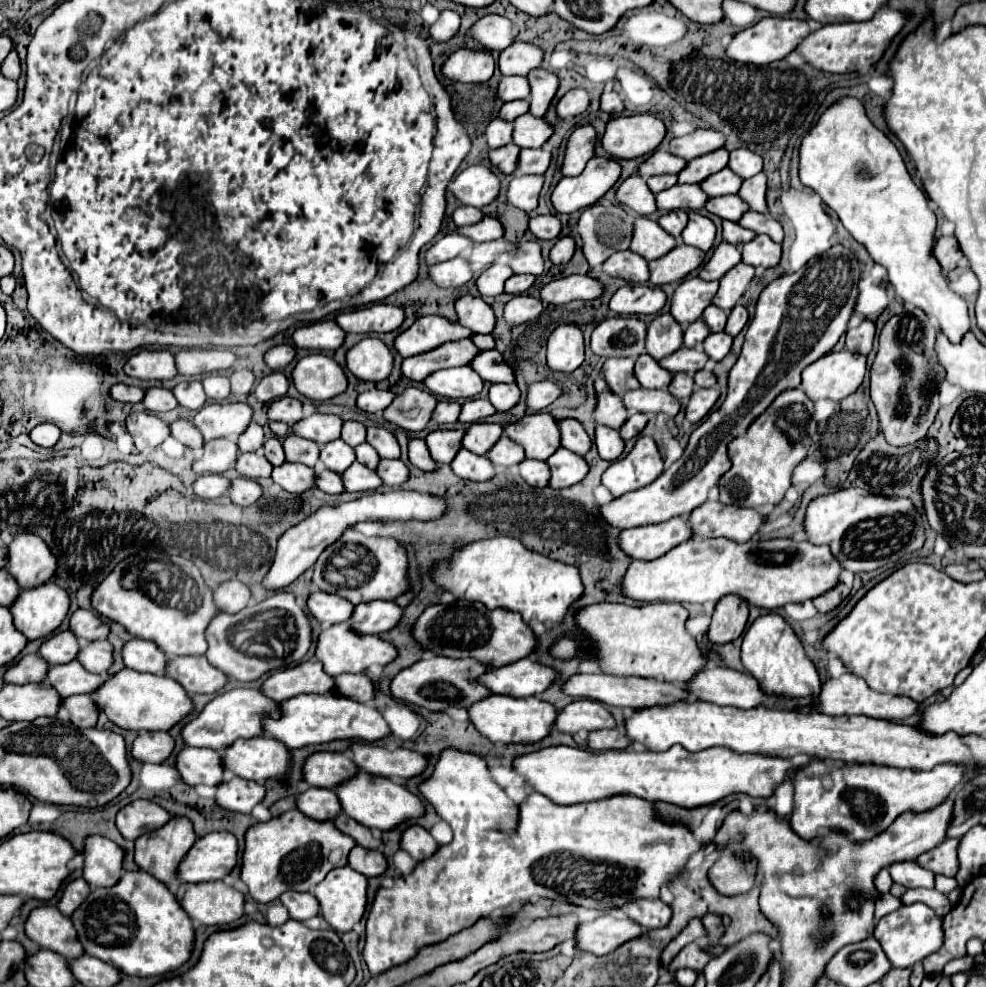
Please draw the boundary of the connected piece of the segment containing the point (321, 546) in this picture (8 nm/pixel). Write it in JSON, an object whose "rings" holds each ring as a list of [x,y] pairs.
{"rings":[[[391,490],[391,492],[375,492],[361,496],[353,502],[343,502],[337,506],[323,506],[293,528],[289,528],[277,544],[273,566],[269,568],[263,586],[271,590],[279,590],[289,586],[297,580],[305,570],[309,570],[319,554],[333,542],[337,542],[345,530],[355,528],[361,522],[387,522],[387,520],[419,520],[419,522],[433,522],[441,520],[447,512],[447,502],[441,496],[423,494],[423,492],[409,492],[409,490]]]}

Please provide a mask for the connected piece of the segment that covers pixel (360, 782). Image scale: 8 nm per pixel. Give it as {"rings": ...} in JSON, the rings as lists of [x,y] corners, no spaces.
{"rings":[[[359,772],[359,776],[355,776],[353,780],[347,780],[345,784],[337,786],[335,792],[341,800],[343,812],[347,816],[351,816],[353,820],[365,824],[371,830],[387,832],[387,830],[393,830],[407,820],[417,820],[417,818],[425,816],[425,806],[423,806],[421,798],[411,794],[403,784],[397,784],[389,778]]]}

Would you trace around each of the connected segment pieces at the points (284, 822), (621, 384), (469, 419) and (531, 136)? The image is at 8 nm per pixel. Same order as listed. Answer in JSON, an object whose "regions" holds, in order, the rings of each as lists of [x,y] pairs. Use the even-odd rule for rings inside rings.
{"regions":[[[[289,810],[279,818],[259,822],[247,830],[241,880],[257,902],[271,902],[285,890],[311,892],[327,872],[347,864],[347,856],[355,846],[357,842],[337,830],[333,822],[317,822],[299,810]]],[[[609,358],[603,364],[605,382],[617,396],[623,396],[625,392],[641,386],[633,374],[633,366],[635,366],[635,360],[617,360],[617,358]]],[[[477,398],[477,400],[467,400],[463,404],[461,410],[461,422],[463,424],[475,424],[487,416],[493,416],[497,410],[493,408],[493,404],[485,398]]],[[[533,114],[519,116],[515,120],[513,142],[519,148],[541,148],[553,134],[553,126],[545,118],[535,118]]]]}

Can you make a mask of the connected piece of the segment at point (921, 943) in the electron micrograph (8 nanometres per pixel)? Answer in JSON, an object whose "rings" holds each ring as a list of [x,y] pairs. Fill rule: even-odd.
{"rings":[[[917,902],[909,906],[901,906],[899,910],[883,916],[879,924],[875,926],[875,938],[881,944],[883,952],[889,956],[893,968],[911,968],[915,962],[923,960],[931,952],[937,952],[943,944],[943,932],[941,932],[941,920],[929,906]]]}

